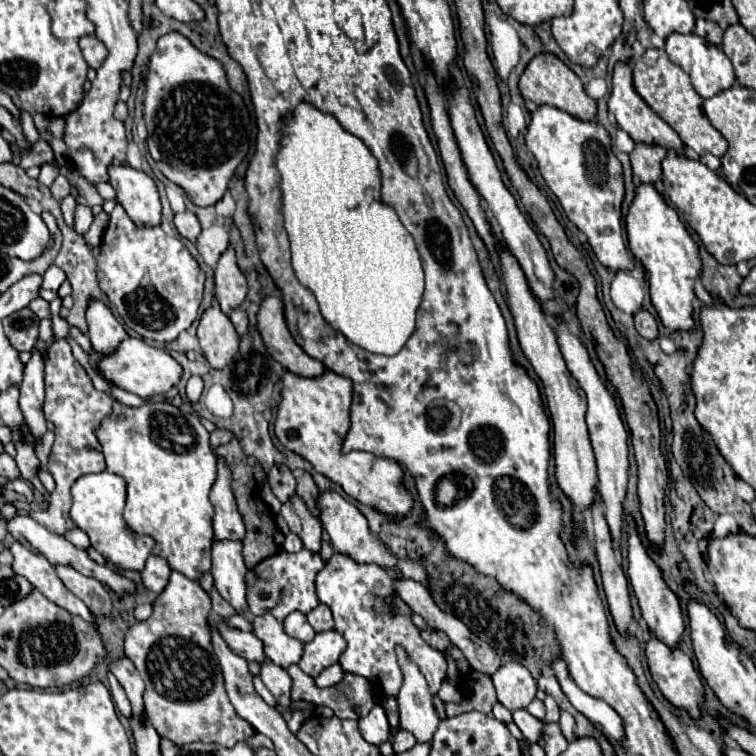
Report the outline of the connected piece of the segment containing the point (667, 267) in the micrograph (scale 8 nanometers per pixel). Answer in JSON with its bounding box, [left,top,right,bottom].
[626,184,702,330]

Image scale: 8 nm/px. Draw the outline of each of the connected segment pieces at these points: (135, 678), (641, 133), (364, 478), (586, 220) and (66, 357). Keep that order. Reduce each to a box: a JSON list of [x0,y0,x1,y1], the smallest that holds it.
[[110,658,144,718],[608,62,682,154],[274,372,414,522],[526,104,634,272],[30,340,112,534]]

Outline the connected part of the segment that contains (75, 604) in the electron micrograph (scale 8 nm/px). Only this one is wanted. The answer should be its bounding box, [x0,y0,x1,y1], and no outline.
[10,542,94,622]

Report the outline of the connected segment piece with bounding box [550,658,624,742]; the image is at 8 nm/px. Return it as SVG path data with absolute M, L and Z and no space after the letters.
M562 658L552 660L550 668L554 670L556 680L558 680L562 692L568 696L570 704L580 714L584 714L592 724L600 726L610 742L622 742L624 740L624 724L622 724L622 718L618 716L618 712L610 704L606 704L604 700L582 692L576 686L576 682L570 678L568 666L566 666L566 662Z

